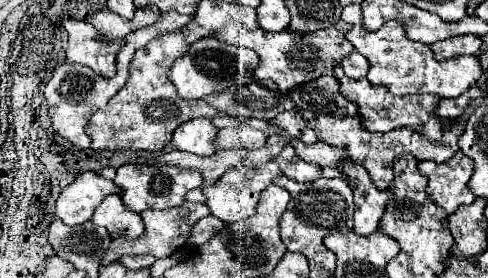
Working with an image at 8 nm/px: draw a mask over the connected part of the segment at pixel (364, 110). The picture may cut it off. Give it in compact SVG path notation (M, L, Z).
M335 64L333 70L335 70L335 78L339 78L339 86L341 86L339 92L347 100L351 100L351 102L355 102L359 106L359 116L363 118L363 128L367 128L369 132L389 132L393 128L413 126L423 136L429 136L429 140L433 140L433 142L441 140L441 118L435 116L435 108L437 108L439 96L433 96L433 94L393 96L393 94L387 92L387 88L369 84L367 78L361 78L361 80L347 78L343 68L341 68L341 64Z

